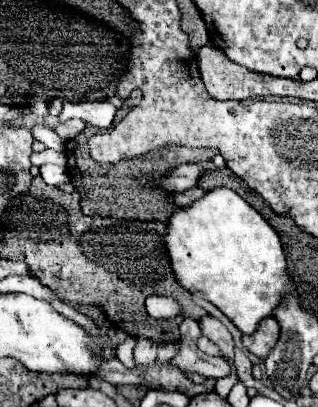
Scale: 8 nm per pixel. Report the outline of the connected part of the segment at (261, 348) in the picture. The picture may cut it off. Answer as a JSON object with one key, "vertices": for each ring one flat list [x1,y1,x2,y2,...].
{"vertices":[[266,317,262,319,262,323,258,325,256,333,252,335,242,335,242,343,244,347,254,353,256,357,264,359,268,355,268,351,272,351,272,347,276,345,280,335,280,325,274,317]]}

